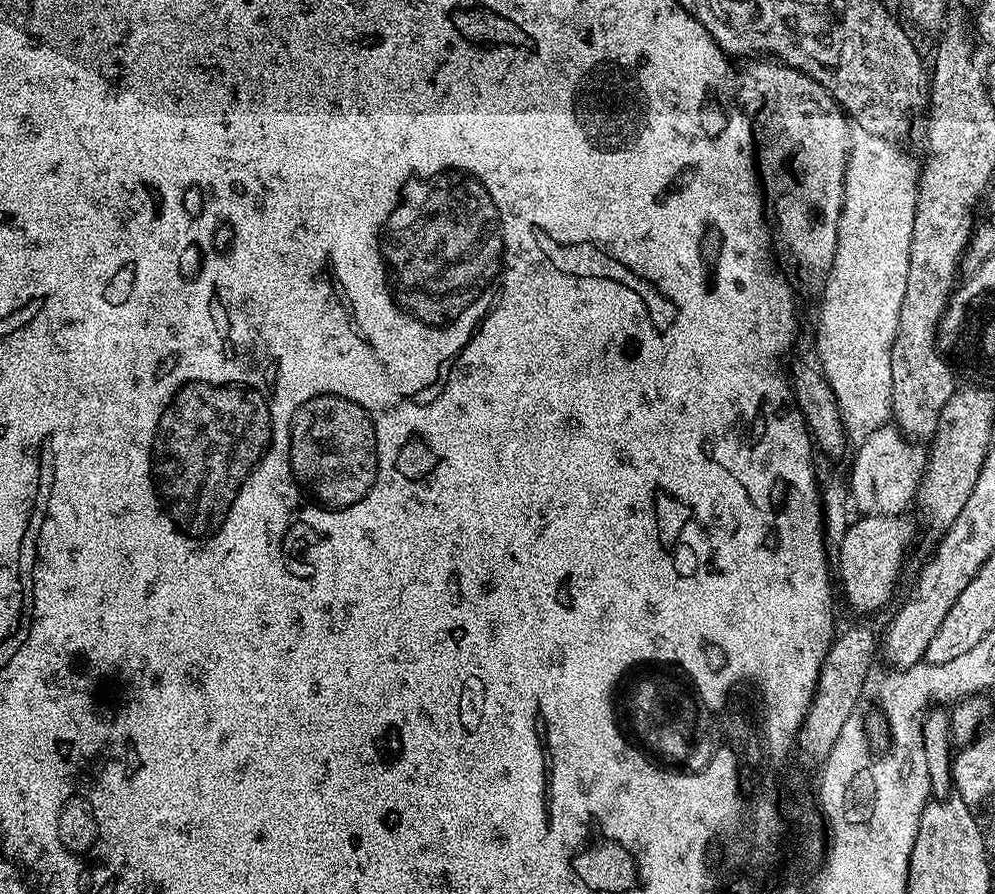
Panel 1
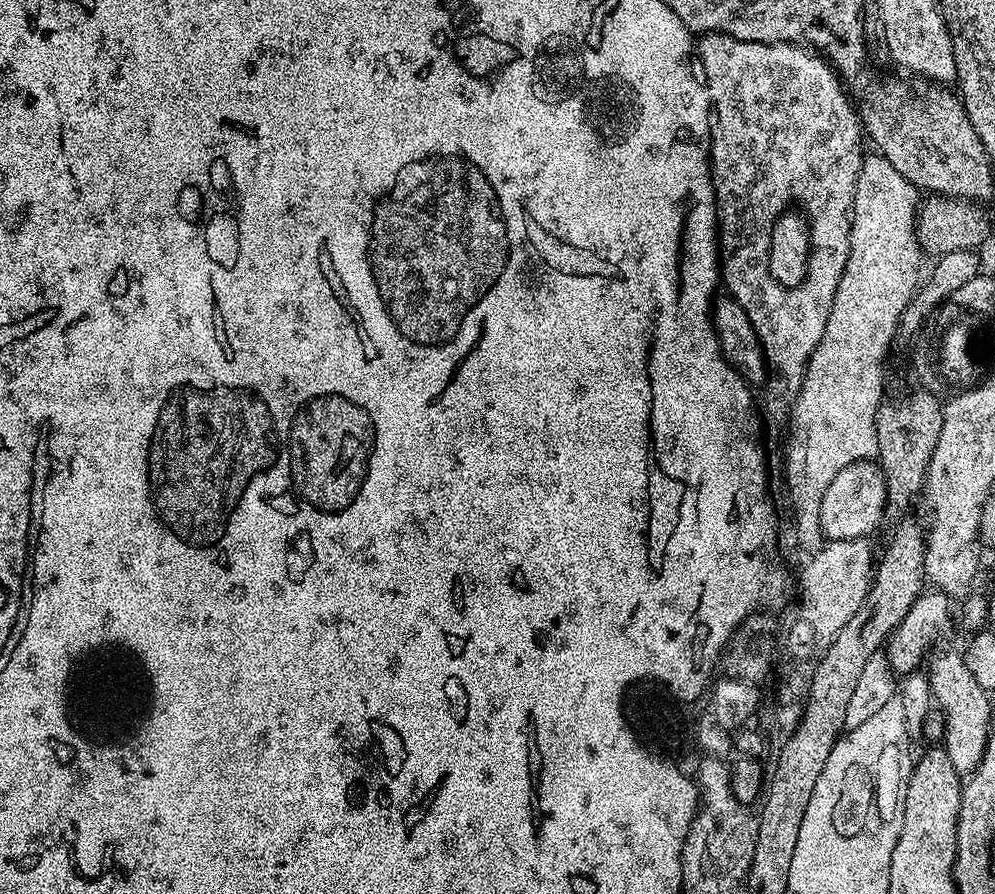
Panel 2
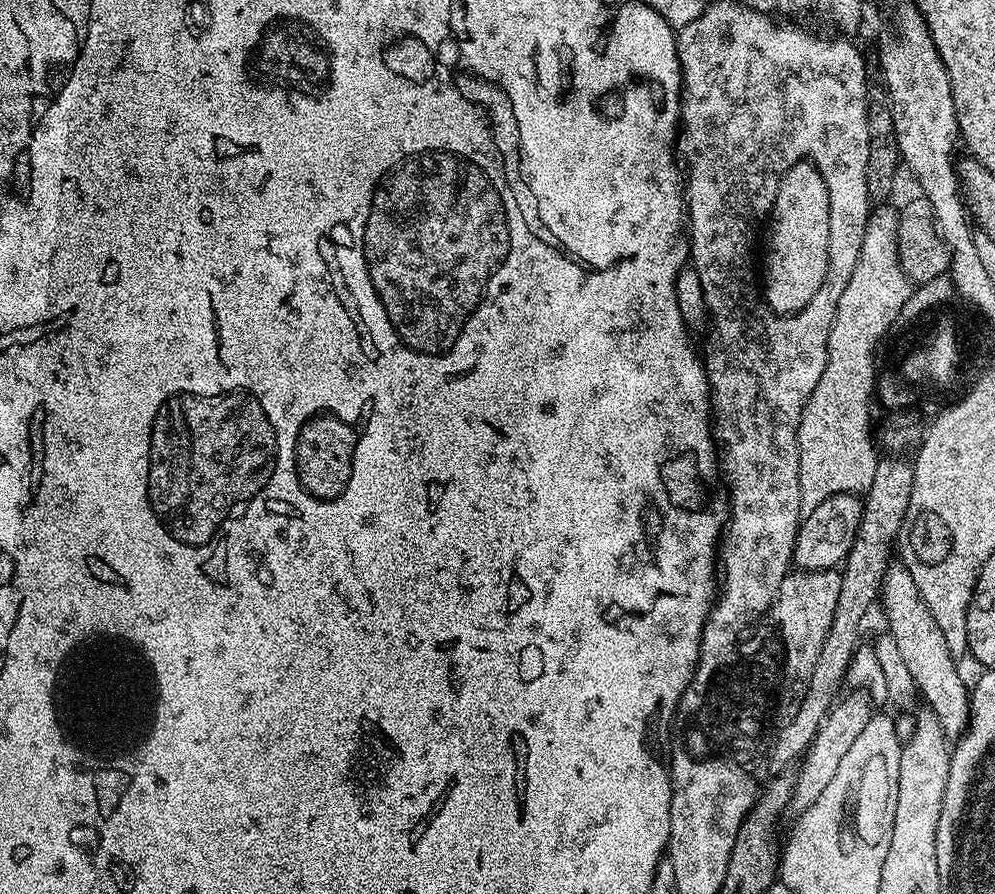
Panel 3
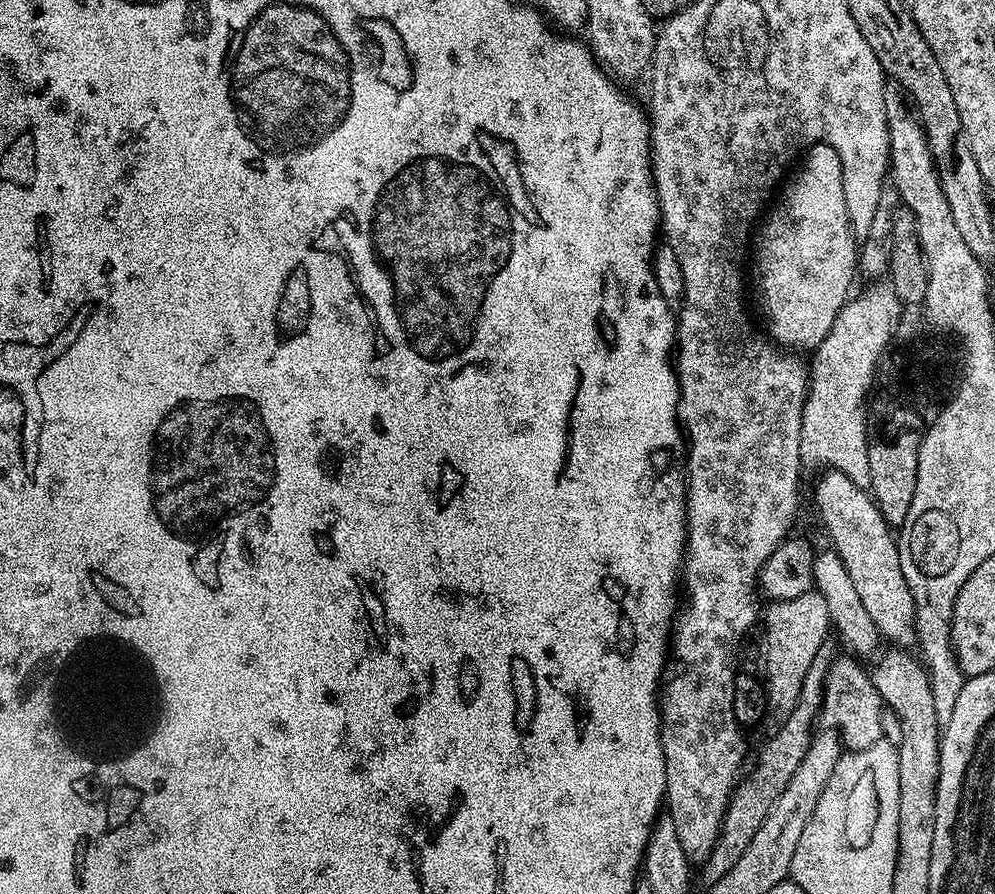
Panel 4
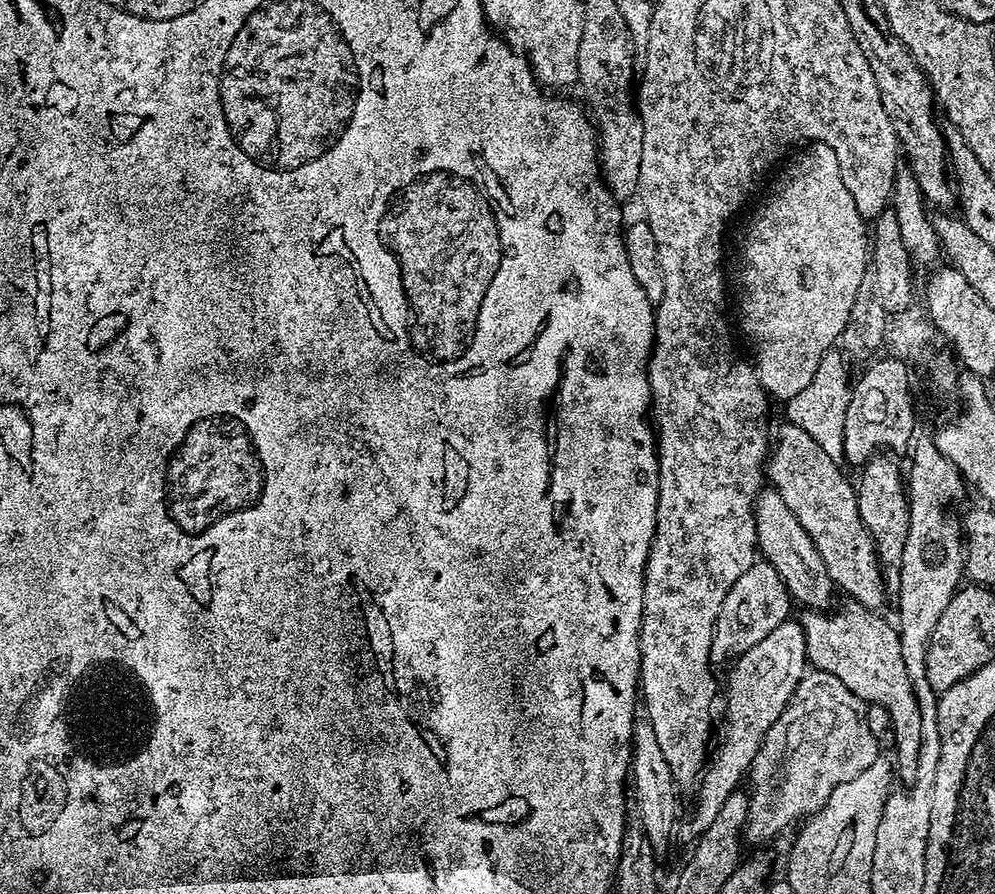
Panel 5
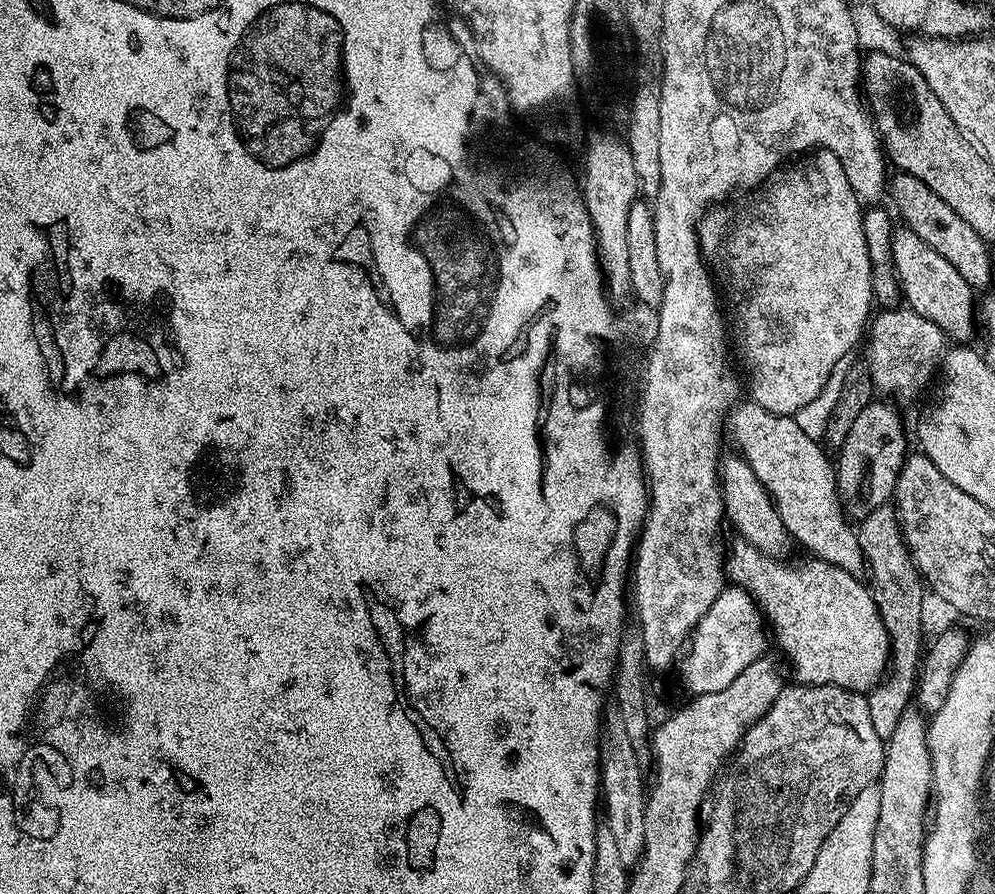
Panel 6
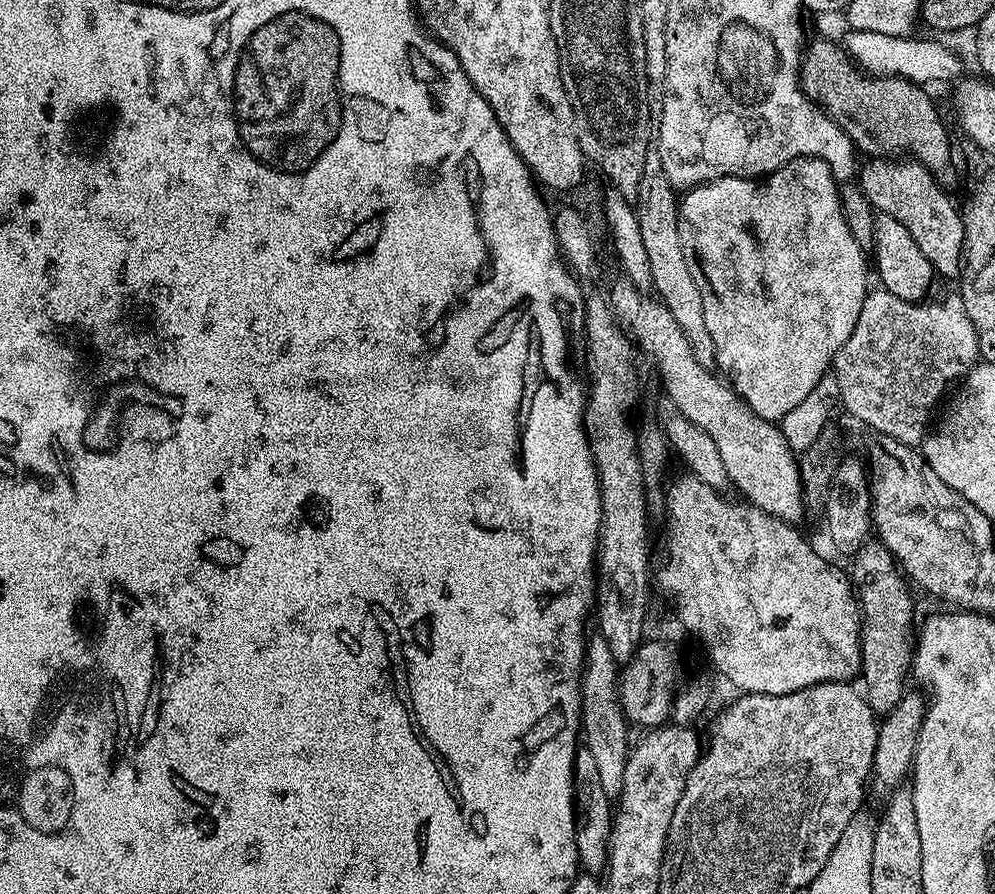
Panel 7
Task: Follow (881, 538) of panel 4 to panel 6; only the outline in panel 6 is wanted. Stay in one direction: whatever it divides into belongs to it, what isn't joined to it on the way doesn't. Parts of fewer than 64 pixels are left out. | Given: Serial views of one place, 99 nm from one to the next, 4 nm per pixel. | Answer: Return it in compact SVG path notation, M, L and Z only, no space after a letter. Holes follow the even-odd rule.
M751 398L741 399L733 404L732 411L726 417L726 432L727 435L732 435L732 440L736 443L735 451L744 458L750 469L754 470L758 481L764 484L772 496L791 539L797 545L800 543L802 547L809 548L812 551L809 553L815 559L825 560L850 574L860 576L866 567L857 529L844 515L844 506L840 502L840 495L836 493L836 469L830 456L828 460L829 453L822 447L821 441L810 438L810 434L805 434L793 417L774 414L758 406Z

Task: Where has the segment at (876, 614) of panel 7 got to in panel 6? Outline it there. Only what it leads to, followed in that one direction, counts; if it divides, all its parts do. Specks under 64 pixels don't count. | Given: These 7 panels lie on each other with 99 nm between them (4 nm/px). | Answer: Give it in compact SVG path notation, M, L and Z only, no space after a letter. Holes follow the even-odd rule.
M883 505L859 521L857 536L867 573L871 574L870 578L868 577L868 585L889 638L889 669L885 673L885 679L865 697L870 722L873 723L880 740L886 742L893 736L899 719L911 705L915 693L920 655L924 648L922 616L926 590L923 577L914 566L909 550L904 544L899 513L893 505Z

